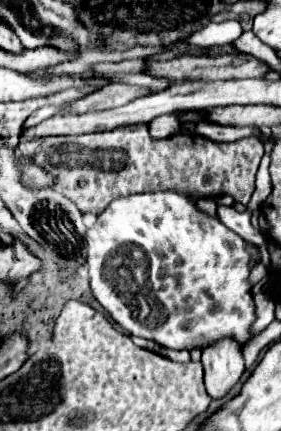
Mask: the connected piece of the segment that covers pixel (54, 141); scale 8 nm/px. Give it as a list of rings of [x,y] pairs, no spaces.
[[[128,124],[128,126],[118,126],[112,130],[80,134],[80,136],[44,136],[44,138],[26,140],[18,144],[18,152],[26,156],[34,156],[34,160],[38,160],[42,168],[58,176],[62,194],[74,200],[74,204],[78,204],[82,212],[92,212],[98,216],[116,198],[138,194],[138,192],[154,192],[154,190],[174,190],[196,202],[200,198],[218,198],[228,194],[246,206],[254,192],[256,170],[264,156],[264,146],[254,136],[220,144],[188,132],[178,132],[174,136],[156,140],[150,136],[148,124]]]

